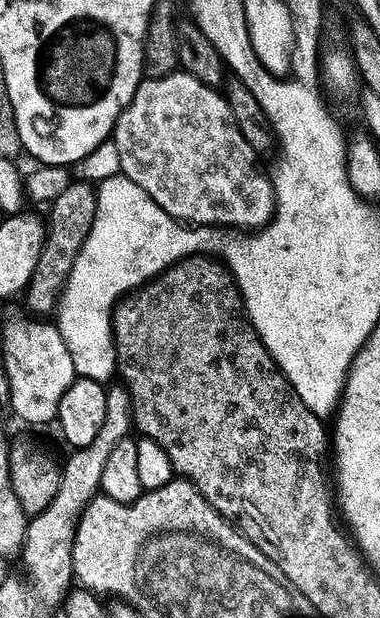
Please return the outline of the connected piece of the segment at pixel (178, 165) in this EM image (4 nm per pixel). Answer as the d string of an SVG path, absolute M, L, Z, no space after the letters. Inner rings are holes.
M182 70L141 82L132 104L117 121L113 141L119 148L121 174L143 188L180 223L253 232L268 226L276 214L272 177L263 172L259 164L261 156L239 130L226 97Z

